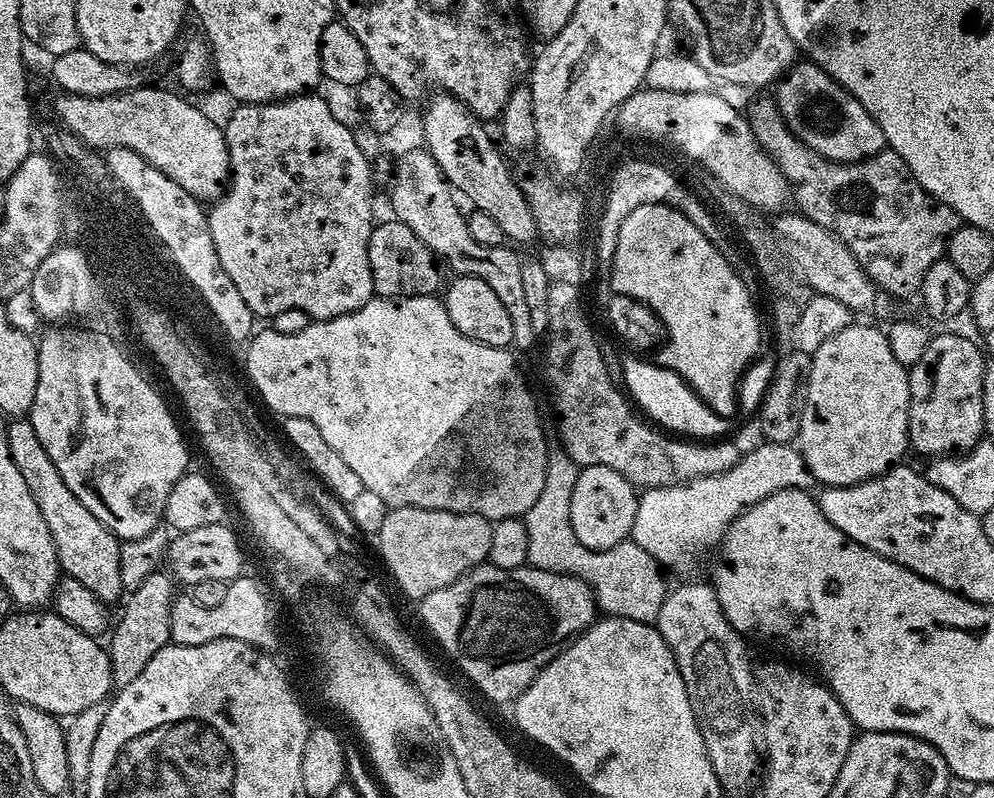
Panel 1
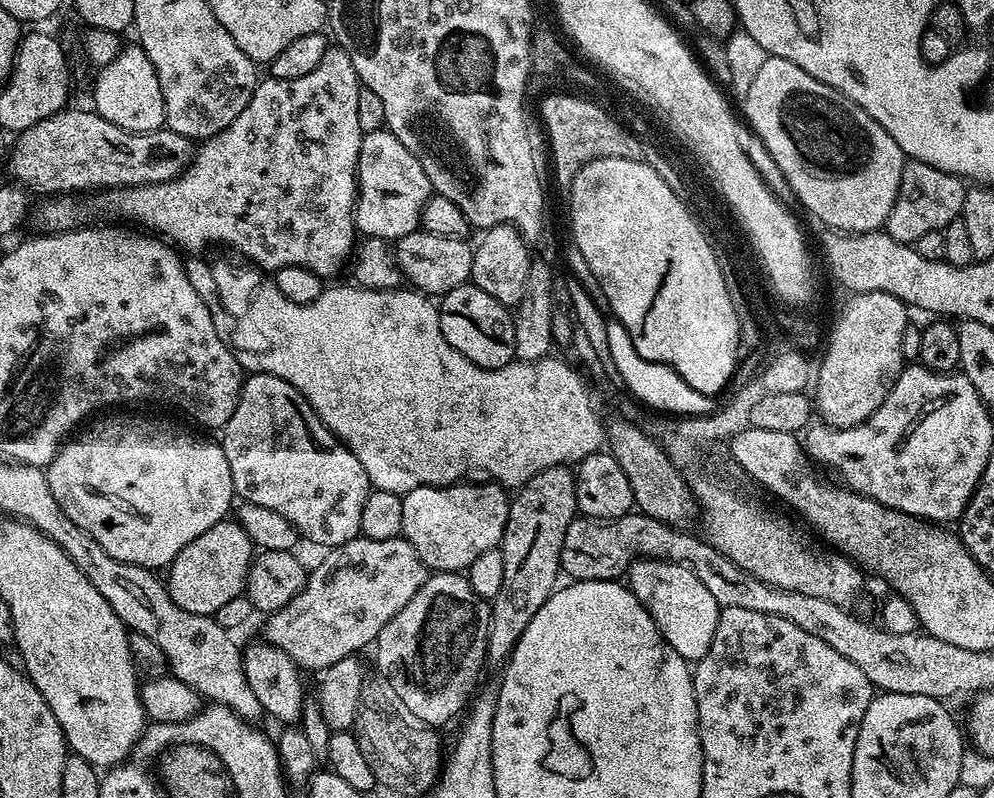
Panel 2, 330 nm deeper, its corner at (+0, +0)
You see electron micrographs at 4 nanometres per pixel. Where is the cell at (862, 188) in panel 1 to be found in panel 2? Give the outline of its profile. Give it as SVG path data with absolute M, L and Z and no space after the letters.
M908 160L904 165L904 173L902 174L902 182L900 183L900 193L888 215L886 225L888 235L893 236L894 239L903 244L915 245L916 240L922 238L922 234L930 234L930 230L943 232L950 222L961 219L964 210L965 191L966 184L961 177L938 170L926 162Z

